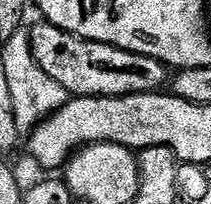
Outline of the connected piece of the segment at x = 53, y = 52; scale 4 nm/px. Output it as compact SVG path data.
M41 20L37 27L29 30L32 52L39 68L51 76L58 84L63 84L63 88L70 96L76 97L123 97L127 94L149 93L156 94L166 85L167 66L159 59L151 56L141 55L139 52L127 51L121 47L112 46L109 43L90 42L79 35L72 34L71 31L64 31L55 24Z

